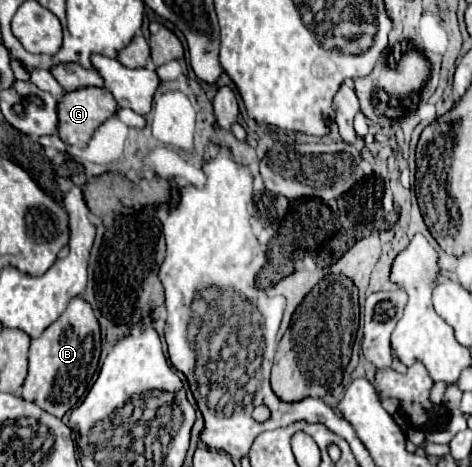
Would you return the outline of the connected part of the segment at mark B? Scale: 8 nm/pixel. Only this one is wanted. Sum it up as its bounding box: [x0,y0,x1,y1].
[22,295,100,417]

